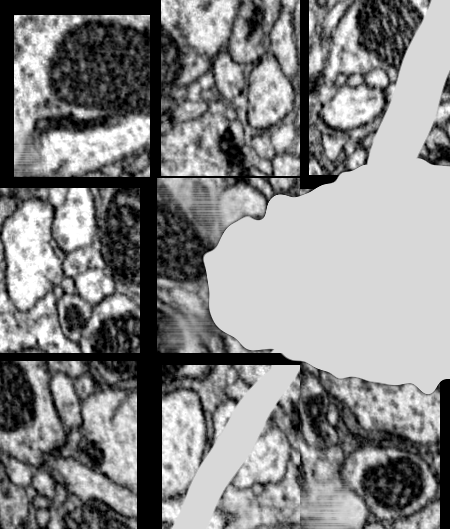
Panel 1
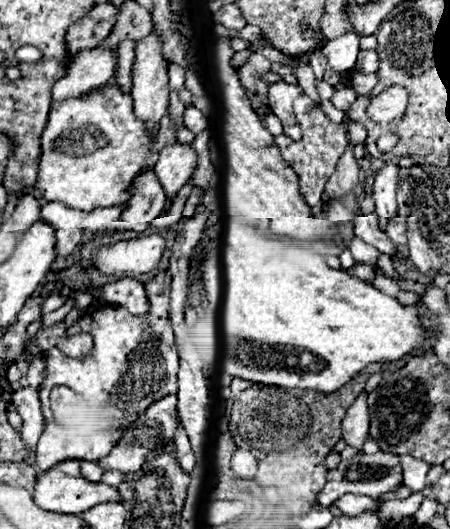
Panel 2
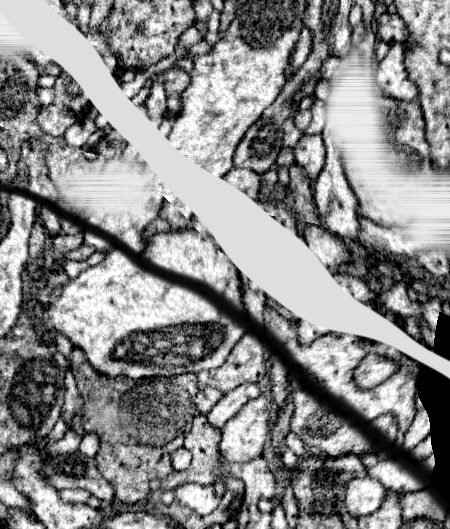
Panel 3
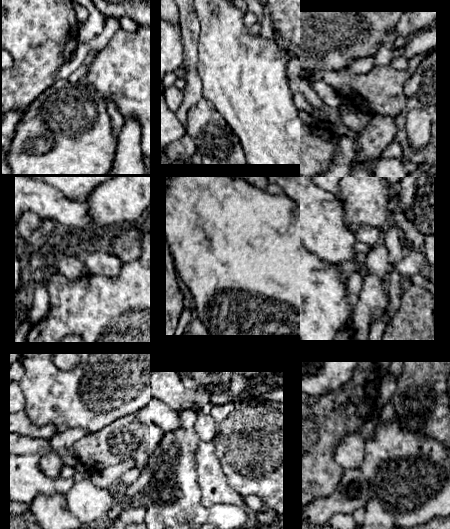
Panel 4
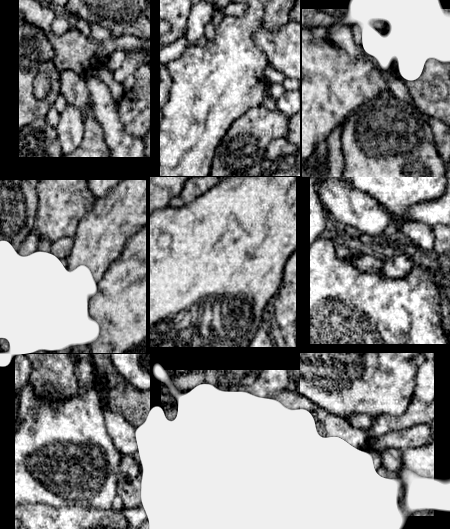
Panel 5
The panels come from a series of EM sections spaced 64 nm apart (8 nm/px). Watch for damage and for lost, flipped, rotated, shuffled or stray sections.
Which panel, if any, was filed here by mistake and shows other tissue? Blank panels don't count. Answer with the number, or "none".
1

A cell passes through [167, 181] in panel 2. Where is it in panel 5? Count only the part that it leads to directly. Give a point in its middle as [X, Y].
[326, 85]

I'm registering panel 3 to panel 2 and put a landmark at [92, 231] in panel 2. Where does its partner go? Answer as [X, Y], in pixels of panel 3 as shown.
[405, 249]

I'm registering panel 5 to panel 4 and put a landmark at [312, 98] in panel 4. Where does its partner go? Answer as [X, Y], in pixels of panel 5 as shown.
[129, 61]

